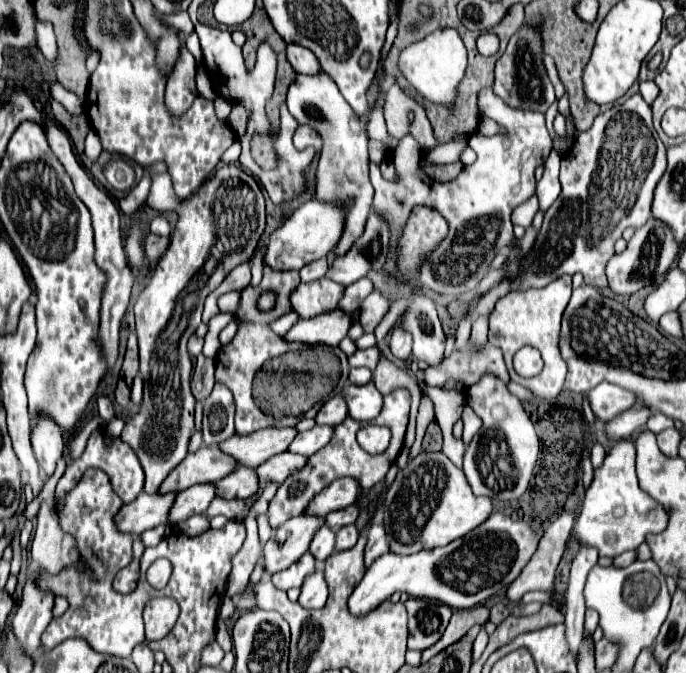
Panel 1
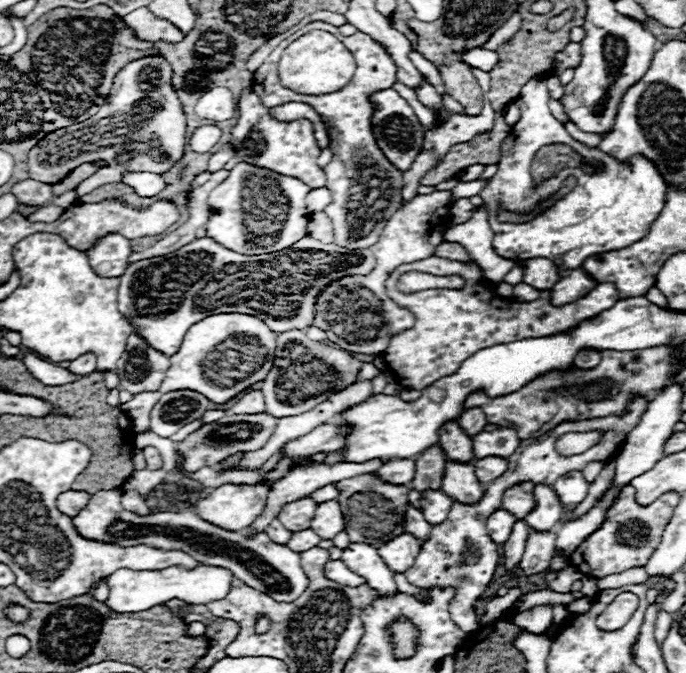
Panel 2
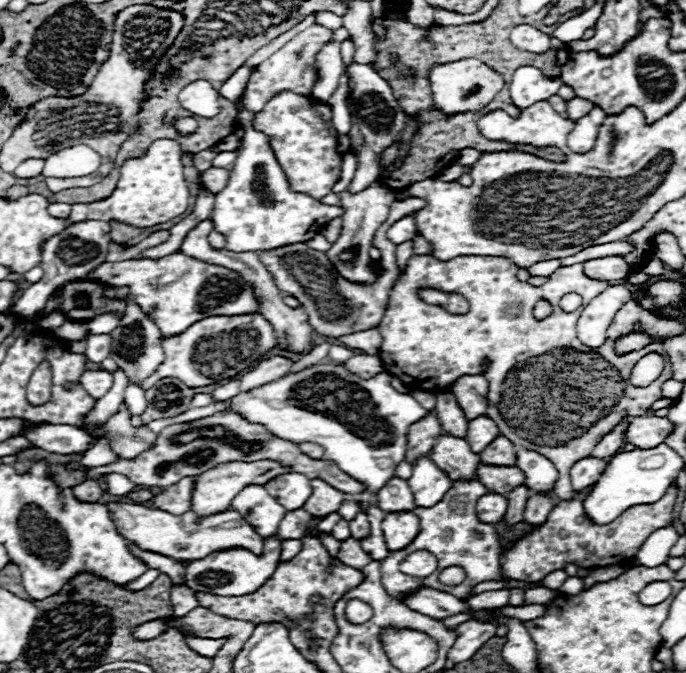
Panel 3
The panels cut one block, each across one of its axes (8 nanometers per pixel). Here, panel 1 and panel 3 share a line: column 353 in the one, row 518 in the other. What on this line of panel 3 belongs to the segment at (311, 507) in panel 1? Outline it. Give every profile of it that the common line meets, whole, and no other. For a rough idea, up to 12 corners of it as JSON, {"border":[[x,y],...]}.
{"border":[[486,494],[476,504],[478,520],[500,524],[506,498]]}

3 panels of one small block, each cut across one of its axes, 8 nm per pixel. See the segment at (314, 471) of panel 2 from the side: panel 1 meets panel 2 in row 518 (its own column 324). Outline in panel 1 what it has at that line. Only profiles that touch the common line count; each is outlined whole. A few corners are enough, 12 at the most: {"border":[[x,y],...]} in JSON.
{"border":[[318,258],[300,270],[300,280],[322,278],[328,270],[326,258]]}

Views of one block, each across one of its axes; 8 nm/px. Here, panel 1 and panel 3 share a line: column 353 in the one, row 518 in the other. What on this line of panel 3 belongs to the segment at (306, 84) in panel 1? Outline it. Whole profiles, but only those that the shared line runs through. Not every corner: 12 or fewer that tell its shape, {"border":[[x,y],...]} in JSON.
{"border":[[108,502],[120,536],[174,560],[210,552],[264,552],[262,536],[232,510],[174,516]]}

